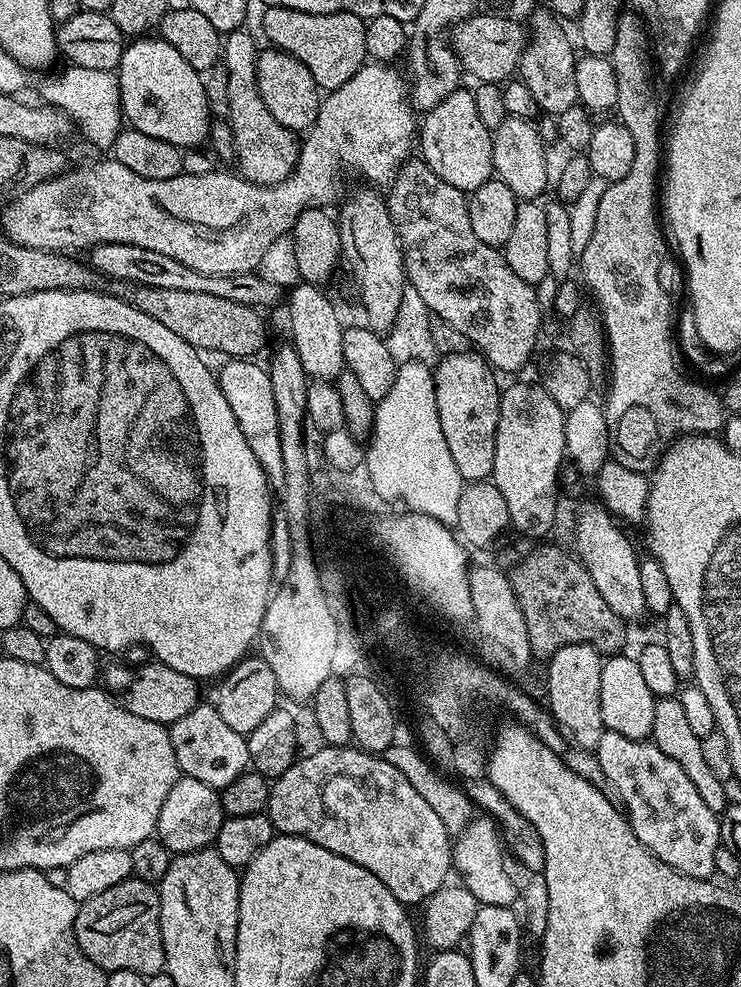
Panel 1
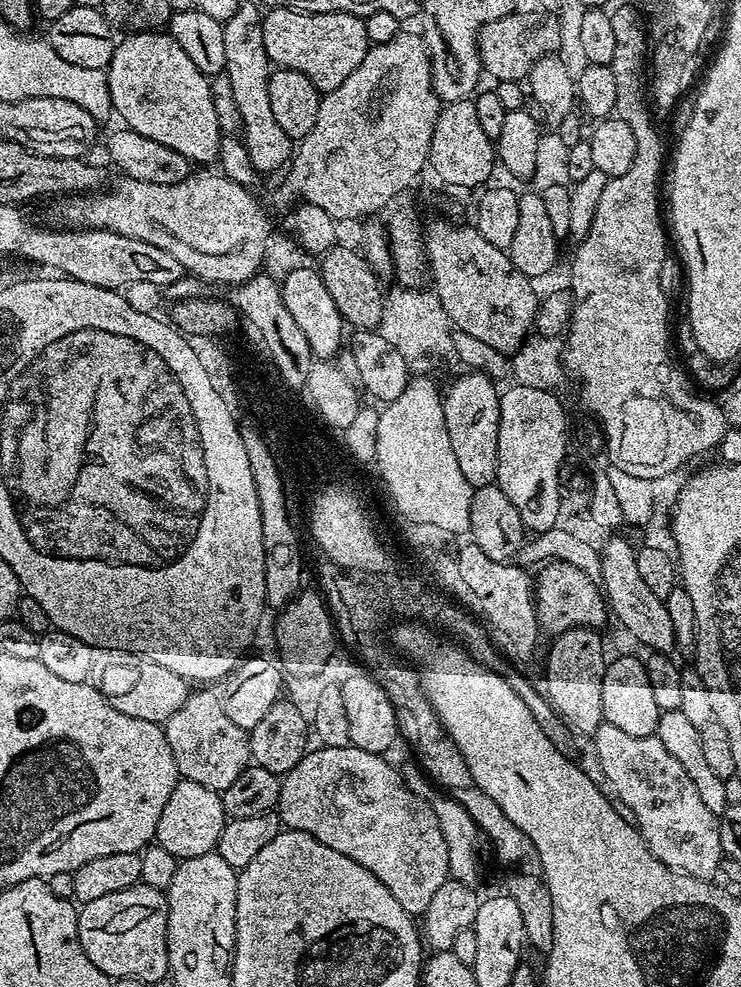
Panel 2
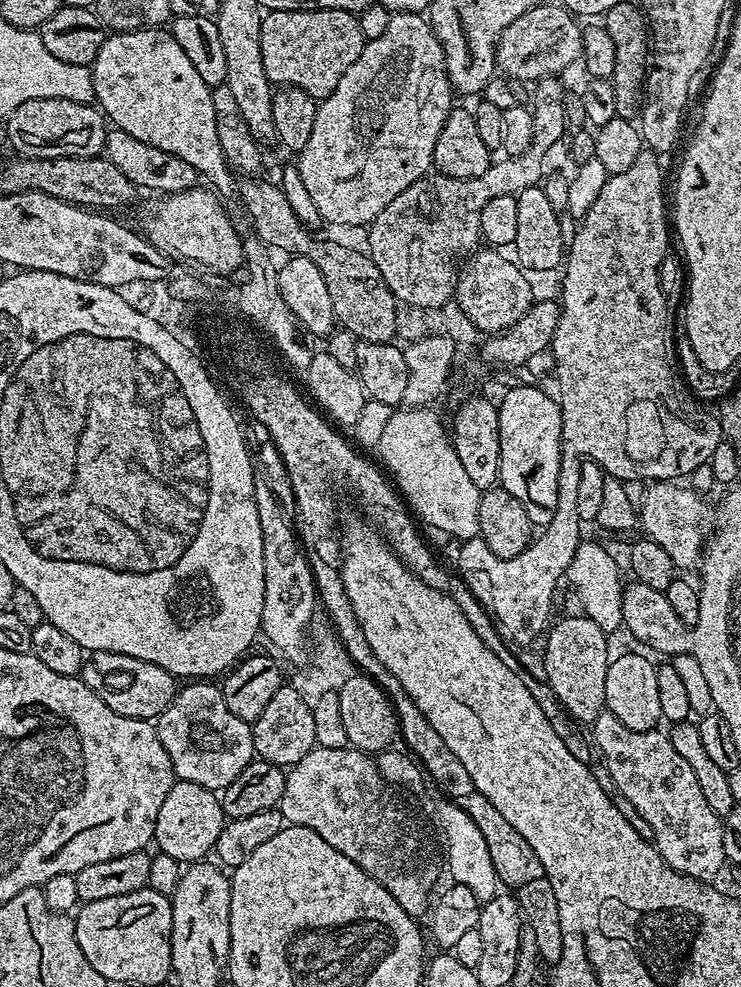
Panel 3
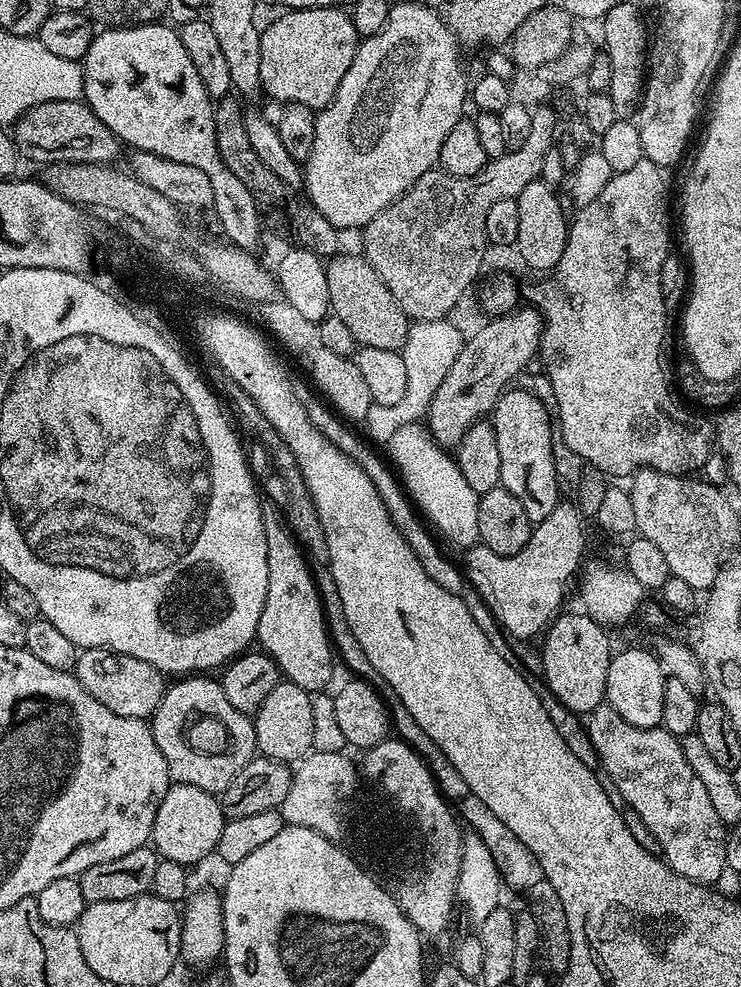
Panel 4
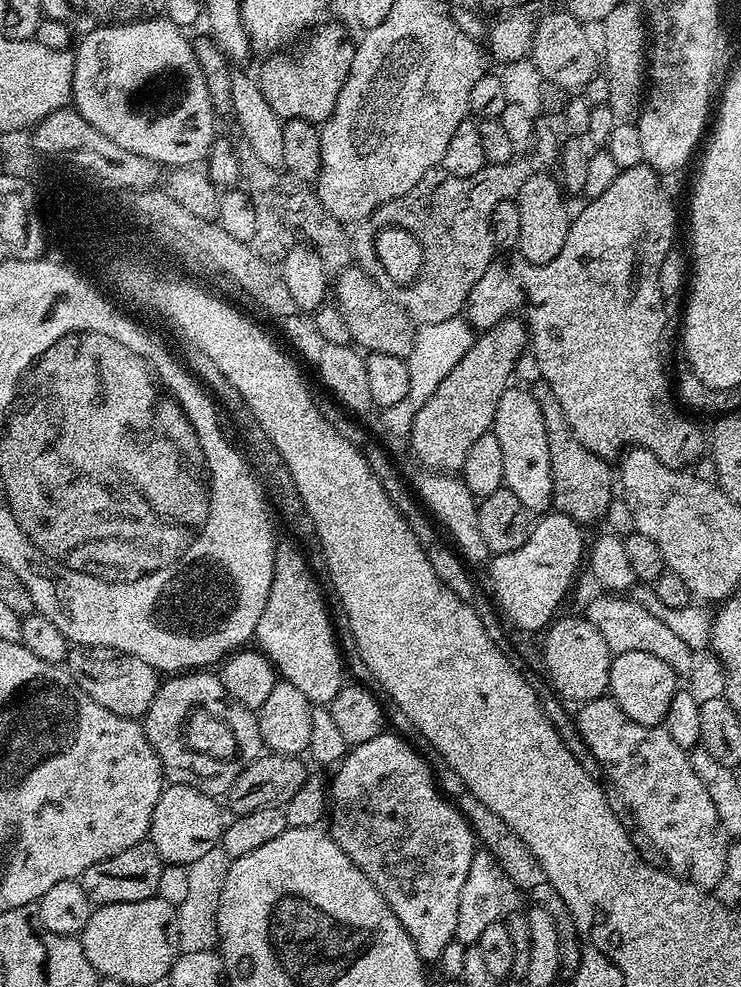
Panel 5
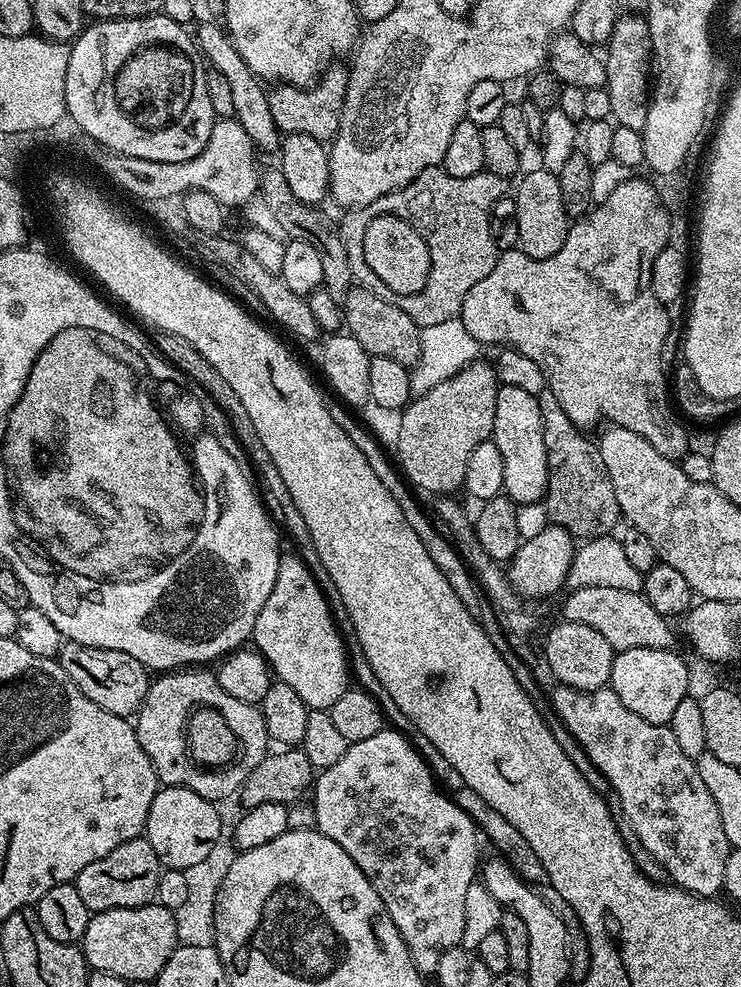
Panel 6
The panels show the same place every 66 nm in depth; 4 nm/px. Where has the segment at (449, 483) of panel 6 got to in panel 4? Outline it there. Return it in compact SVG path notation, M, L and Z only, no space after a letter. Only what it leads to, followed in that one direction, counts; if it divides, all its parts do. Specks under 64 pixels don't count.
M517 306L511 312L488 318L474 338L459 345L454 366L442 378L442 386L434 390L426 417L429 432L441 447L457 446L470 428L491 413L509 385L529 367L527 364L537 359L544 317L535 307L524 307Z

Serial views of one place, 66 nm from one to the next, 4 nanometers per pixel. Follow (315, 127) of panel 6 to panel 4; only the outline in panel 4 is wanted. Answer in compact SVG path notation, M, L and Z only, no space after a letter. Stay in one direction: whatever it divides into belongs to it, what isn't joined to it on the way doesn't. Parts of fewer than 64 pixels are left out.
M343 7L293 8L279 14L281 16L277 20L270 21L268 25L265 23L260 33L258 70L263 95L280 100L281 105L301 104L313 110L325 108L334 98L338 82L346 78L346 70L350 70L350 62L354 62L354 54L362 39L358 30L354 30L352 17Z

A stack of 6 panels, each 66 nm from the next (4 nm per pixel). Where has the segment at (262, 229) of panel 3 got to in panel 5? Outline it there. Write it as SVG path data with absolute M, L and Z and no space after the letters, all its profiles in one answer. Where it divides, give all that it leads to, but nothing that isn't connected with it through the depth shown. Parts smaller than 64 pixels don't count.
M349 266L334 276L334 303L342 314L352 335L352 344L365 353L394 354L394 358L406 358L414 346L417 325L409 318L403 308L396 305L380 280L370 278L366 270Z

